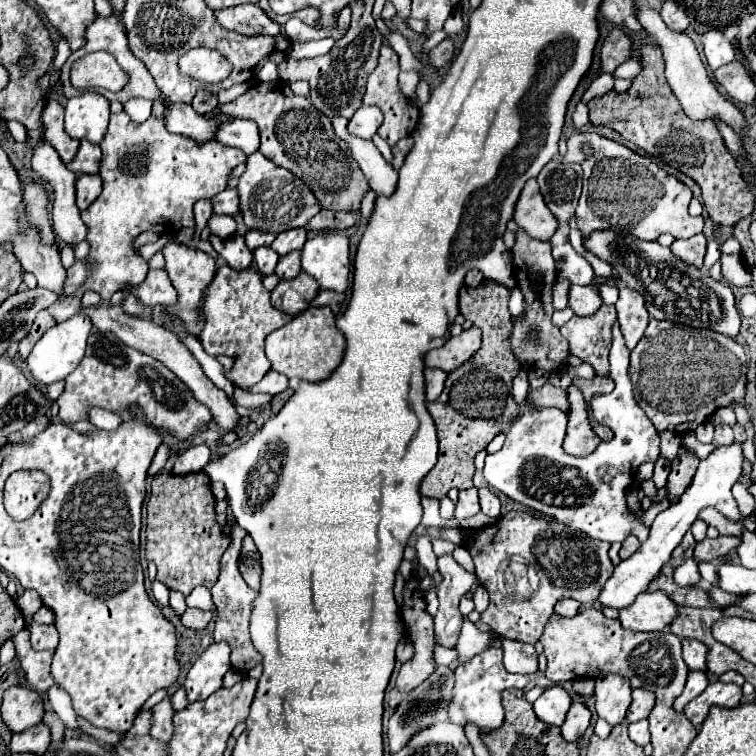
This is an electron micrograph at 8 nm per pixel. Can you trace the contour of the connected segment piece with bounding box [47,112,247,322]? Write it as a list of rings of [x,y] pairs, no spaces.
[[[125,112],[111,114],[107,136],[99,146],[99,176],[103,180],[103,192],[85,212],[81,212],[81,220],[89,230],[85,240],[89,242],[91,250],[85,262],[91,266],[91,272],[79,290],[47,308],[57,322],[67,320],[81,310],[81,296],[87,290],[97,292],[103,302],[109,302],[117,290],[141,284],[149,266],[133,250],[135,238],[145,230],[165,234],[195,226],[195,202],[211,199],[225,190],[233,168],[247,160],[245,152],[239,148],[231,148],[219,142],[197,146],[185,136],[171,134],[167,132],[163,118],[151,116],[149,120],[137,124]]]

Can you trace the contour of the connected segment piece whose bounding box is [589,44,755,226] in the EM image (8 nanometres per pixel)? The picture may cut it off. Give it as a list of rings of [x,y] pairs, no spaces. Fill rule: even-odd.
[[[641,46],[639,62],[641,72],[631,80],[629,90],[621,94],[609,90],[607,94],[589,102],[595,104],[595,126],[609,126],[617,130],[625,140],[643,148],[647,154],[677,168],[683,174],[689,174],[689,178],[693,178],[703,188],[703,204],[709,218],[721,226],[735,226],[741,218],[753,212],[755,196],[743,180],[733,154],[725,148],[717,126],[711,120],[697,122],[685,116],[679,100],[675,100],[675,94],[665,80],[665,60],[659,46]]]

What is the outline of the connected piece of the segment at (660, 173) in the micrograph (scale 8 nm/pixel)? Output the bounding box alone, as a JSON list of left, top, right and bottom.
[563,134,703,240]

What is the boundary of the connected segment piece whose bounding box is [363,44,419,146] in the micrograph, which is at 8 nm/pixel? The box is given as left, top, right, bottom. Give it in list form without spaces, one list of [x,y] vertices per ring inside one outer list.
[[[383,44],[381,46],[381,56],[379,56],[379,64],[377,68],[369,74],[369,80],[367,80],[367,92],[365,92],[365,98],[363,98],[363,104],[373,104],[373,106],[379,106],[385,114],[385,120],[379,128],[379,136],[389,144],[389,146],[395,146],[397,140],[409,136],[413,132],[413,128],[417,126],[419,122],[419,110],[417,106],[401,92],[399,88],[399,82],[397,82],[397,76],[399,76],[399,56],[395,54],[395,50],[391,50],[391,46]]]

